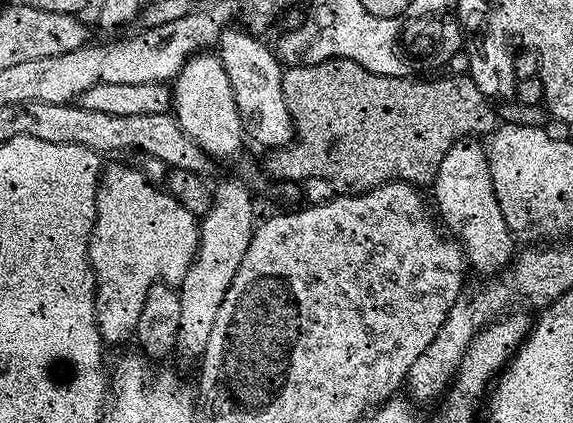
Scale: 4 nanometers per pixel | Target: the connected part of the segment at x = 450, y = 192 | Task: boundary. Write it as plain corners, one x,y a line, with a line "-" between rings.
464,139
455,142
441,159
441,167
437,171
433,188
435,188
435,205
439,208
438,216
443,216
442,224
457,238
465,250
465,261
479,273
495,275
507,268
512,262
517,249
516,238
512,237
505,223
505,215
501,215
501,207
497,203
497,195
493,191
491,172
487,162
486,148
478,145
478,140

